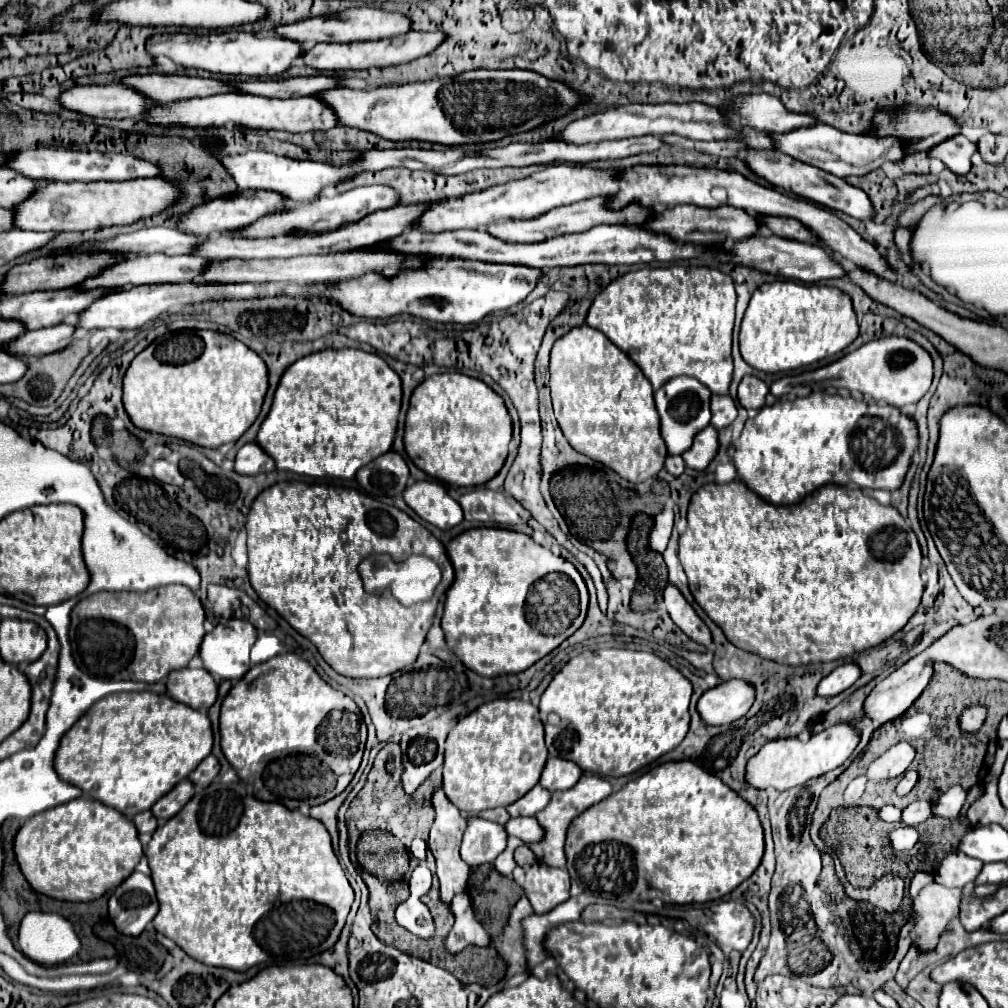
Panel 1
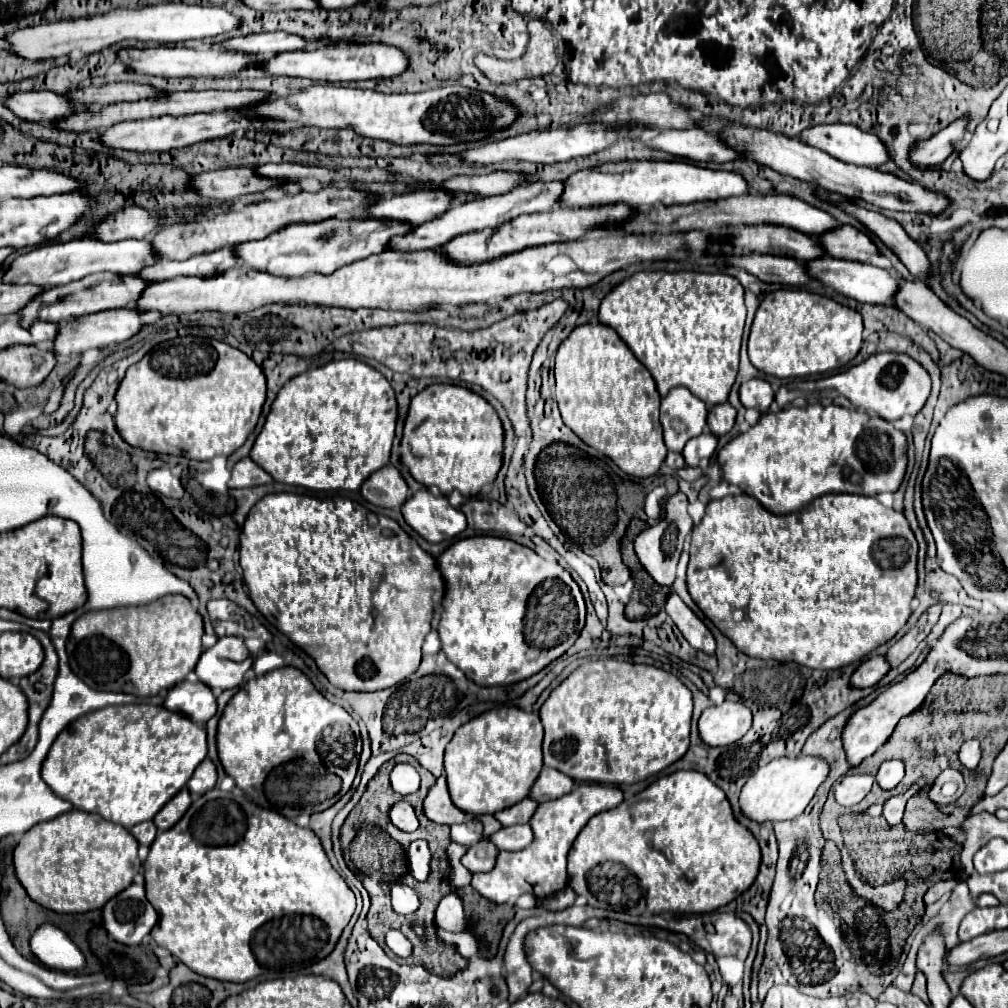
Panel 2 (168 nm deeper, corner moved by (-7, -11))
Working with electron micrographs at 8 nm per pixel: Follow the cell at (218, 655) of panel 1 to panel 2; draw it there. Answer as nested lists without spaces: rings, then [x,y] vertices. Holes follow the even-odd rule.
[[[225,636],[201,654],[195,674],[209,688],[235,688],[243,682],[243,674],[251,668],[251,662],[253,658],[243,640]]]

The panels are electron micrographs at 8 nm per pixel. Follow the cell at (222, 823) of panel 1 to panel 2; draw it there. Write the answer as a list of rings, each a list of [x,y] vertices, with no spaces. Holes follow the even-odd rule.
[[[213,788],[211,792],[205,792],[203,796],[199,796],[191,804],[191,808],[185,812],[185,816],[179,820],[179,824],[175,824],[175,828],[161,832],[153,840],[149,854],[143,862],[143,876],[145,876],[147,900],[151,902],[151,906],[155,906],[157,914],[159,914],[159,922],[151,930],[151,938],[159,946],[167,948],[183,964],[187,964],[193,972],[199,972],[203,976],[211,976],[211,978],[223,980],[223,982],[247,982],[247,980],[257,978],[257,976],[279,978],[285,974],[293,974],[293,972],[301,970],[303,966],[315,964],[317,960],[331,954],[331,950],[335,948],[345,924],[349,922],[351,914],[355,912],[355,894],[349,890],[345,880],[333,870],[333,866],[331,866],[329,858],[325,856],[323,846],[321,846],[319,838],[315,836],[315,832],[309,828],[299,828],[297,824],[293,824],[291,820],[287,820],[285,816],[281,816],[275,810],[259,808],[257,804],[247,800],[247,796],[241,790],[223,792],[219,788]]]

